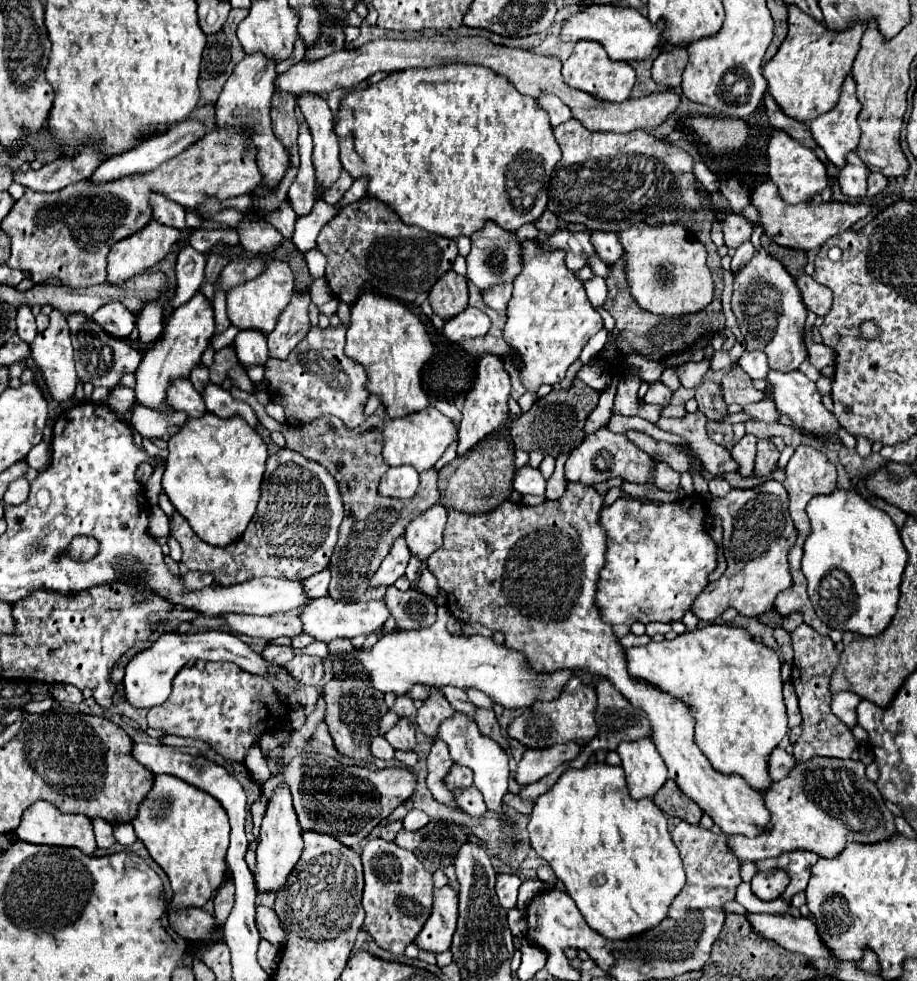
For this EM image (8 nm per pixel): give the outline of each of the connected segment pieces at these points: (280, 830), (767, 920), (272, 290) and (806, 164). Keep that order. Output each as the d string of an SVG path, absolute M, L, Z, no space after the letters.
M280 783L268 805L266 805L266 815L260 827L260 845L256 849L256 861L258 867L254 871L256 877L256 887L258 891L276 891L278 887L282 887L286 883L286 877L290 875L290 871L294 869L296 861L302 855L302 837L300 837L302 829L298 825L294 807L292 807L292 795L286 783Z
M748 915L752 929L762 937L776 941L788 951L802 953L810 959L832 959L830 947L824 945L816 931L816 923L806 917L792 915Z
M274 259L256 279L236 285L228 291L228 319L232 325L240 329L260 329L264 333L270 333L276 325L276 319L280 311L288 305L294 291L294 273L286 261Z
M784 131L772 133L766 155L768 155L768 175L776 183L778 191L786 203L810 201L816 193L820 193L826 187L824 163L808 147L796 143L796 139L792 139L790 135L784 135Z

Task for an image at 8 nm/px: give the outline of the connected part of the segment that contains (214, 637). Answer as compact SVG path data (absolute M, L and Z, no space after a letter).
M176 631L170 633L162 633L148 649L140 651L138 655L134 655L130 659L130 663L126 665L126 675L124 675L124 693L126 699L134 705L134 707L142 707L142 709L152 709L160 703L164 703L170 695L170 687L172 687L172 679L174 675L188 663L188 661L230 661L236 663L238 667L254 673L254 675L272 675L278 683L282 685L300 685L298 679L294 679L284 665L276 665L276 663L268 663L262 653L256 653L248 643L244 643L238 635L234 633L226 633L226 631L200 631L200 633L188 633L188 635L180 635Z

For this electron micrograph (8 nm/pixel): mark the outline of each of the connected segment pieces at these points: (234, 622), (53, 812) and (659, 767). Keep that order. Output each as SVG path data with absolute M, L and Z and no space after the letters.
M284 613L284 615L272 615L272 617L256 617L256 615L222 615L224 623L228 625L230 631L238 635L248 635L254 639L272 641L276 637L288 635L300 635L302 633L302 623L298 615L294 613Z
M36 801L32 807L24 811L20 827L16 829L16 835L26 843L36 843L36 845L78 847L88 855L92 855L96 849L92 821L86 815L66 815L58 807L52 807L52 803L44 803L44 801Z
M650 739L640 743L620 743L616 749L626 773L626 783L634 799L654 797L662 783L668 779L666 763Z

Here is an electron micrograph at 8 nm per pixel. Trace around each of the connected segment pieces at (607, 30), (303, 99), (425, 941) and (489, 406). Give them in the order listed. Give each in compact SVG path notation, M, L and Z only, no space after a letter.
M590 5L582 13L568 19L562 27L562 39L564 41L578 41L578 39L594 39L604 45L606 53L614 61L634 61L634 59L648 59L654 55L654 51L662 49L666 43L664 39L666 23L658 21L652 23L648 17L644 17L634 7L622 7L622 5Z
M300 95L298 105L310 125L310 133L314 139L314 153L312 153L312 163L316 171L314 199L322 199L324 189L330 187L330 183L336 183L336 177L340 177L342 171L332 113L328 109L328 103L316 95Z
M450 885L442 889L434 889L432 915L428 917L420 935L416 937L416 945L420 949L434 953L442 953L450 949L452 935L456 931L456 919L458 919L456 895L458 891L454 891Z
M482 353L476 359L476 379L472 389L466 393L464 409L462 409L462 421L458 431L458 455L466 453L470 447L474 447L478 441L482 441L488 433L498 431L504 427L508 417L508 397L510 397L510 375L504 369L502 357L494 353Z

